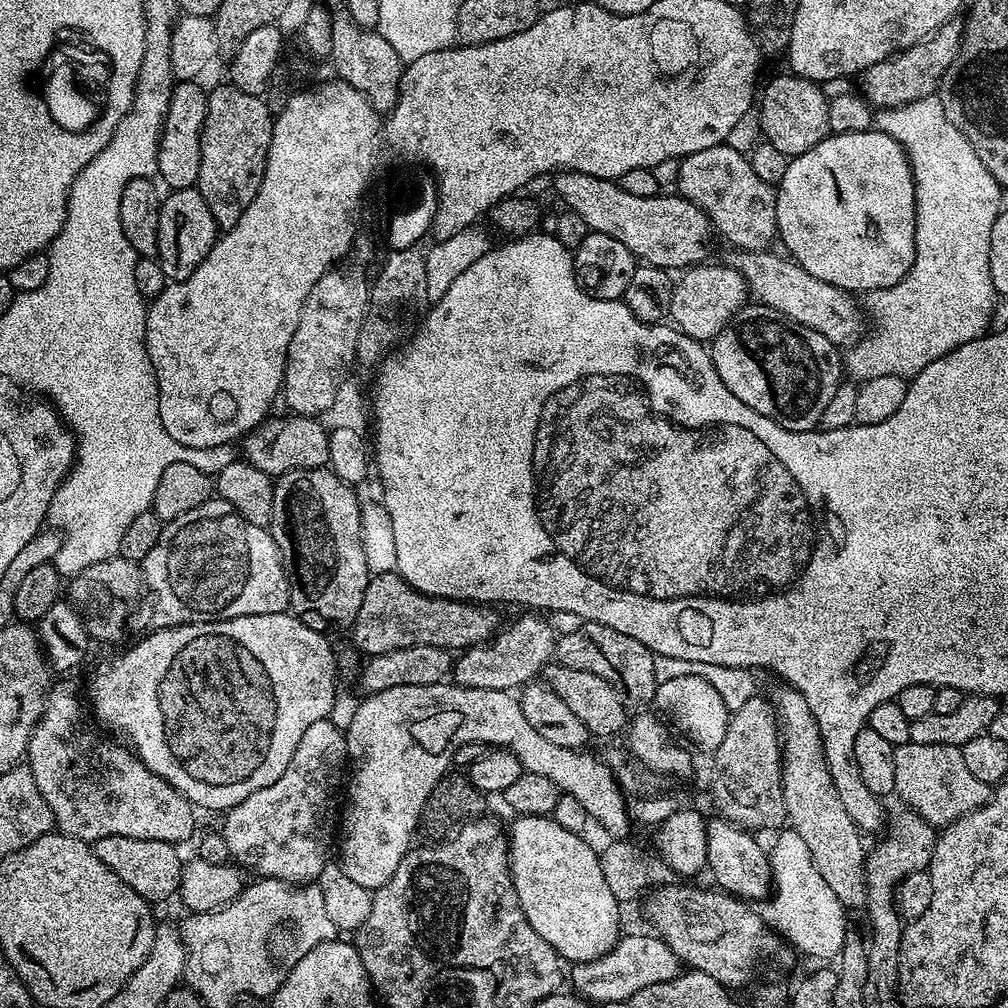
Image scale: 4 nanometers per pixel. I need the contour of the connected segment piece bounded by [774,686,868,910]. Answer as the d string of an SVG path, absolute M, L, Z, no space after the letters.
M780 686L774 695L774 707L782 737L782 794L787 823L806 842L815 869L834 890L844 909L863 909L868 889L864 877L866 847L860 841L860 829L850 814L846 814L838 799L838 790L834 790L818 722L810 706L806 706L806 698L802 698L799 690L791 686Z

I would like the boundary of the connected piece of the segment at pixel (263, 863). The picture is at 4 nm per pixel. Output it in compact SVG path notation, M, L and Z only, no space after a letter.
M330 718L314 722L306 729L306 734L302 734L302 742L298 742L298 750L294 750L290 766L282 770L282 778L278 778L278 782L270 782L270 786L262 790L254 790L250 798L242 798L242 802L223 813L222 834L226 838L228 854L241 869L256 872L252 874L260 878L284 880L287 884L307 884L315 881L316 875L327 866L328 847L334 844L334 821L338 816L336 791L339 788L341 791L348 763L344 734L345 729L334 726Z

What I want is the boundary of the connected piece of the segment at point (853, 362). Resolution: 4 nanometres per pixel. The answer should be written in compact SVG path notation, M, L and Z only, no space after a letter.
M939 95L918 98L918 102L906 102L897 108L879 109L874 116L874 128L875 131L885 132L886 135L892 136L900 143L908 156L908 163L912 165L912 177L916 187L916 257L908 273L897 284L889 288L879 288L877 292L867 293L863 297L862 308L870 321L870 328L872 324L872 333L869 336L868 333L861 335L860 339L847 349L847 352L849 351L848 356L846 352L847 375L860 382L882 375L898 375L905 378L917 376L923 368L930 366L930 362L934 362L940 356L950 354L966 342L977 340L979 336L985 335L990 328L988 323L992 320L992 307L998 301L998 295L990 274L990 232L994 227L995 219L1002 211L1002 204L1000 204L1002 189L998 181L990 174L990 170L986 170L986 166L982 166L982 158L978 158L974 146L970 146L970 142L964 137L962 130L958 130L958 126L954 126L954 122L950 122L946 118Z

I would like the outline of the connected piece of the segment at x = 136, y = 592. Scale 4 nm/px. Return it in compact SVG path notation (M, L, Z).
M118 555L106 562L98 562L78 575L71 577L66 596L78 609L88 628L89 637L96 640L112 640L124 628L132 607L140 600L140 591L145 591L144 573L141 565Z

